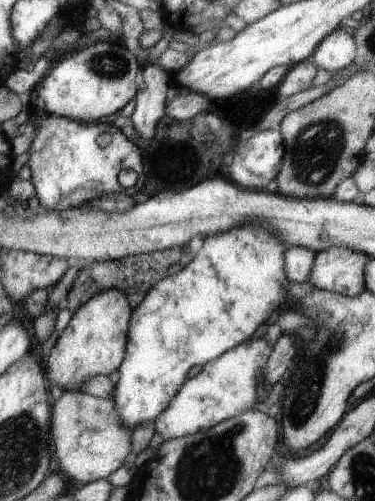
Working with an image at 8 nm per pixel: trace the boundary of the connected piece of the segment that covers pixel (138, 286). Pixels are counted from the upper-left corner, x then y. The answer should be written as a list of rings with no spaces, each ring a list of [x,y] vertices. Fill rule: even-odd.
[[[176,246],[152,253],[126,256],[104,264],[95,261],[91,263],[84,262],[83,268],[78,272],[77,278],[73,283],[73,288],[68,292],[66,307],[74,314],[91,297],[108,290],[118,290],[127,297],[133,310],[156,282],[168,276],[168,267],[179,261],[183,253],[184,249]]]

